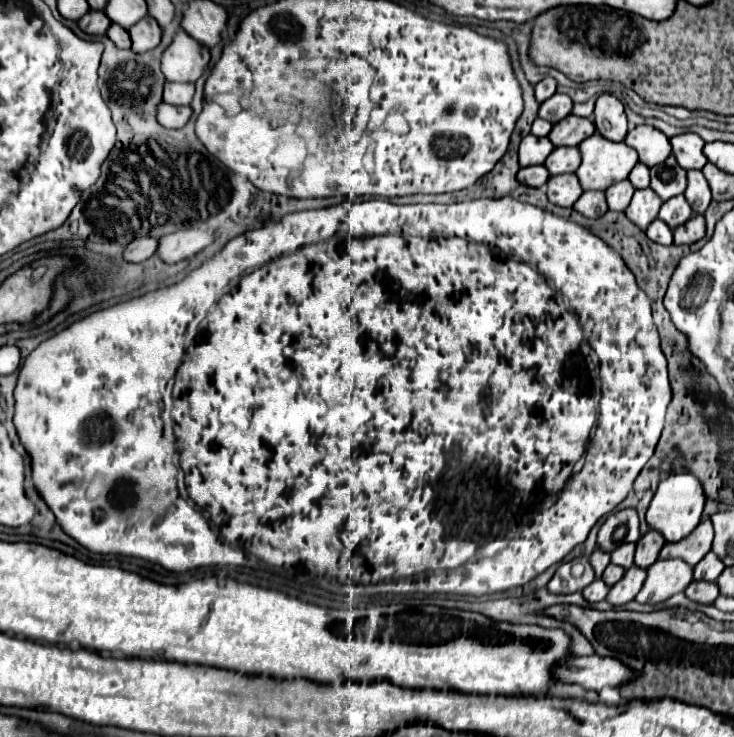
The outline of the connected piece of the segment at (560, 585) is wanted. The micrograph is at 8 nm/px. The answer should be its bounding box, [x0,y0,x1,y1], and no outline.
[548,556,594,594]

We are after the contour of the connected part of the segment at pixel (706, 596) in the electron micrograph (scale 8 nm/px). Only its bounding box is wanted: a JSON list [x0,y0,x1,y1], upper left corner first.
[684,580,718,604]

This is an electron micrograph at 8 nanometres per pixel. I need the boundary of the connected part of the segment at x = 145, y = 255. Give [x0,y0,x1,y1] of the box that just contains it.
[124,236,158,262]

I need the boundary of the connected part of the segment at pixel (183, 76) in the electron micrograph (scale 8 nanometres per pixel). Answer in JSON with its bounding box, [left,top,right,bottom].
[162,30,210,84]

